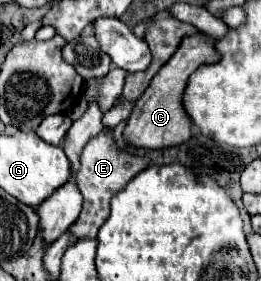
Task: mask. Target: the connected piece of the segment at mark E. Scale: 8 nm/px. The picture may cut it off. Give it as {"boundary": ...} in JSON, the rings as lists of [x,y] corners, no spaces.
{"boundary":[[[104,128],[94,139],[88,141],[84,147],[84,153],[80,157],[80,171],[78,171],[78,189],[84,197],[82,213],[76,219],[76,223],[70,227],[70,231],[78,237],[96,237],[100,225],[110,217],[110,199],[122,191],[128,181],[132,181],[140,171],[144,171],[150,163],[150,159],[132,157],[126,153],[120,153],[112,139],[112,129]]]}

